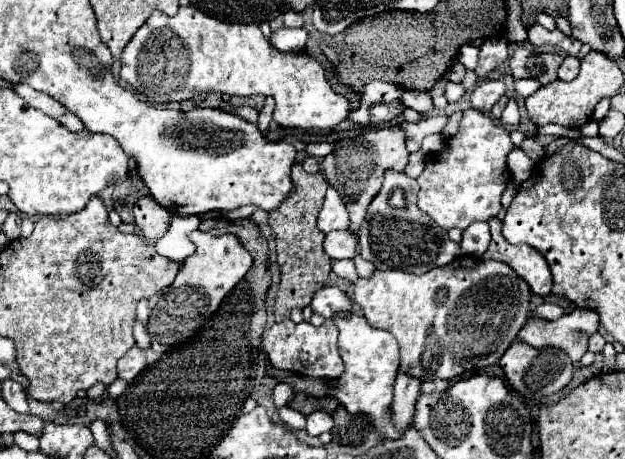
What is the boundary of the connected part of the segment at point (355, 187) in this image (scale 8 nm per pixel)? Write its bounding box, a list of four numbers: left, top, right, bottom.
[322,126,408,232]

